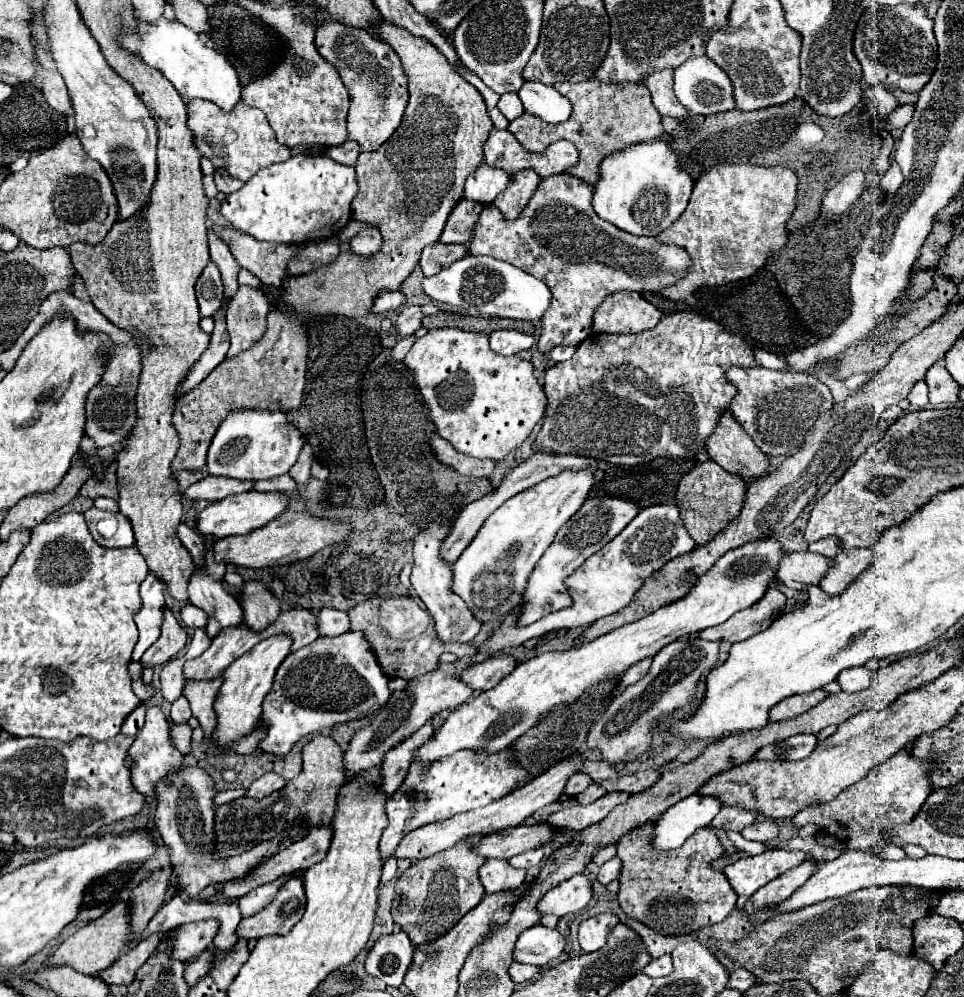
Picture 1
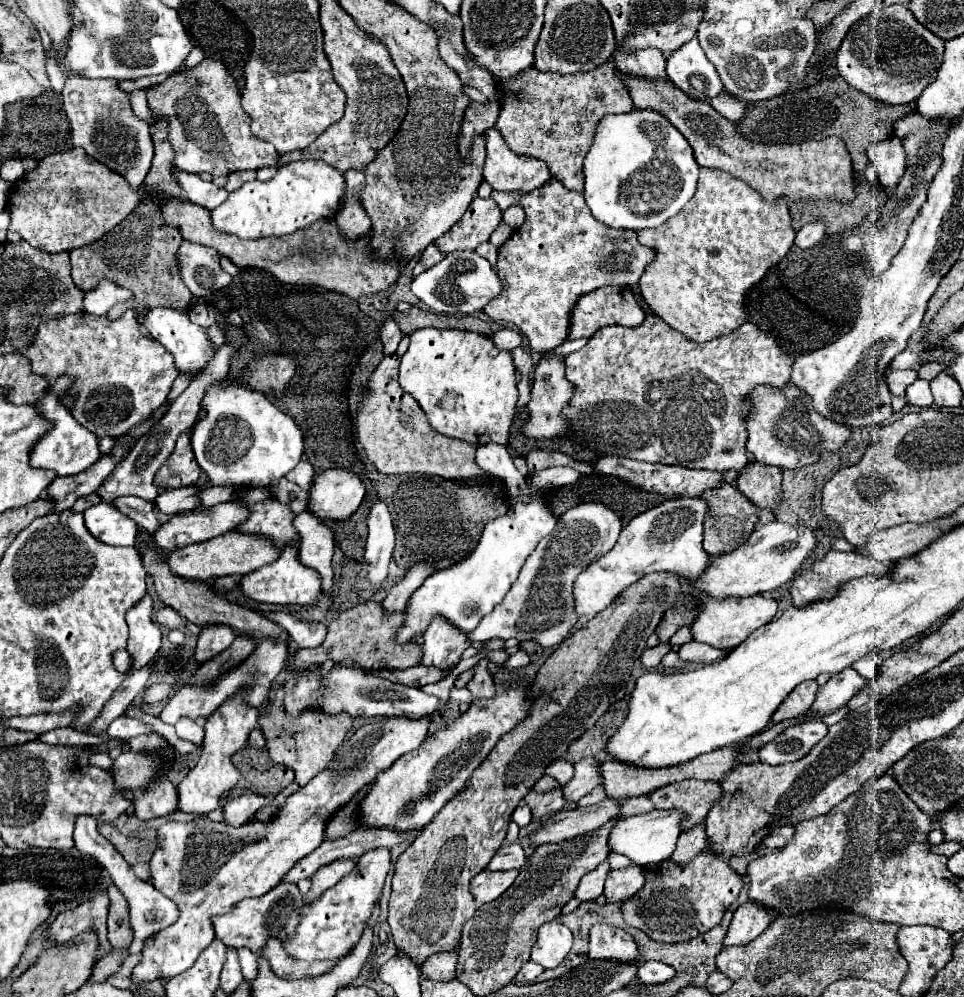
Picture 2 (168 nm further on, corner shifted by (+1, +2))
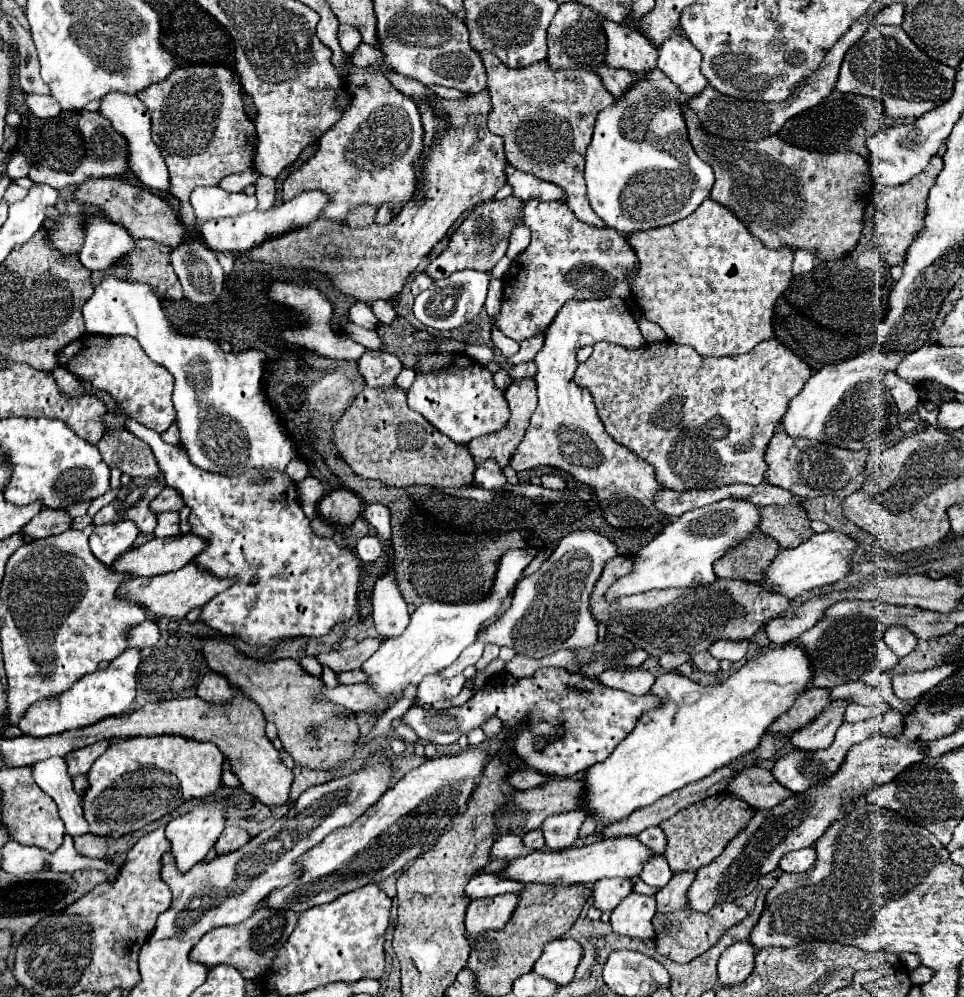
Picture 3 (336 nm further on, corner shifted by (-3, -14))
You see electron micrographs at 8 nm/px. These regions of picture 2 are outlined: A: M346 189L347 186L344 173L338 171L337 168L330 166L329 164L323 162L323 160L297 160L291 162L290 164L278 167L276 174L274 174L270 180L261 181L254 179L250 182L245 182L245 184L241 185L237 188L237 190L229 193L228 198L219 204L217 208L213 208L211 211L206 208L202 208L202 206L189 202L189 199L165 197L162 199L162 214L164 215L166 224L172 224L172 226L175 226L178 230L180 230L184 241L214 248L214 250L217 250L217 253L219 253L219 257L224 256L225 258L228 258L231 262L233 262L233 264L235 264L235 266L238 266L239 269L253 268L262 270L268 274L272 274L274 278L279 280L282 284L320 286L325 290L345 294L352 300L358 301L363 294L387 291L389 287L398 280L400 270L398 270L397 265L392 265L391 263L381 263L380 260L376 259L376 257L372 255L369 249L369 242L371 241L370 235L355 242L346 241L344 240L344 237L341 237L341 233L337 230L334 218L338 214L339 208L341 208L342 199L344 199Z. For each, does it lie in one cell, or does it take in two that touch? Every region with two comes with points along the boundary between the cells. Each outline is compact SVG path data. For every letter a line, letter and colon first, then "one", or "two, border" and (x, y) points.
A: two, border (211, 211), (211, 222), (218, 229), (241, 238), (284, 235), (317, 219), (333, 219)

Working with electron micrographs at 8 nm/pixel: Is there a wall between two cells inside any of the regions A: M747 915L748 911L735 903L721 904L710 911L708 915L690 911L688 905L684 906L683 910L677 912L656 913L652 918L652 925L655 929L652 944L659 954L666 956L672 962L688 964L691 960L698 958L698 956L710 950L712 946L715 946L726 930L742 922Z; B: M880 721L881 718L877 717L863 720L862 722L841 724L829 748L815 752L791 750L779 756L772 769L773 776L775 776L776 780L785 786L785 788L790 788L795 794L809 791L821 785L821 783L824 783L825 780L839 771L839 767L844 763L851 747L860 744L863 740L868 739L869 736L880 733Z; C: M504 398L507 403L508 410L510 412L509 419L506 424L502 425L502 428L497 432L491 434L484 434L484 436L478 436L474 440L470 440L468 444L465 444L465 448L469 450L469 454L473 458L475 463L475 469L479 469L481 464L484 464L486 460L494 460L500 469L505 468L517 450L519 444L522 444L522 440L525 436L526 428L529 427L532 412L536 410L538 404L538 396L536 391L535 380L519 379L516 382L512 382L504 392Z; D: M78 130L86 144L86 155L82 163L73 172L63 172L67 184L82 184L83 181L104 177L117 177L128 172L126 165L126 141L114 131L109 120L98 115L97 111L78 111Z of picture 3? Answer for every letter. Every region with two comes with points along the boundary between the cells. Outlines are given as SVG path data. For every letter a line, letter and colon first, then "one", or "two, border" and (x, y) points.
A: one
B: one
C: one
D: one

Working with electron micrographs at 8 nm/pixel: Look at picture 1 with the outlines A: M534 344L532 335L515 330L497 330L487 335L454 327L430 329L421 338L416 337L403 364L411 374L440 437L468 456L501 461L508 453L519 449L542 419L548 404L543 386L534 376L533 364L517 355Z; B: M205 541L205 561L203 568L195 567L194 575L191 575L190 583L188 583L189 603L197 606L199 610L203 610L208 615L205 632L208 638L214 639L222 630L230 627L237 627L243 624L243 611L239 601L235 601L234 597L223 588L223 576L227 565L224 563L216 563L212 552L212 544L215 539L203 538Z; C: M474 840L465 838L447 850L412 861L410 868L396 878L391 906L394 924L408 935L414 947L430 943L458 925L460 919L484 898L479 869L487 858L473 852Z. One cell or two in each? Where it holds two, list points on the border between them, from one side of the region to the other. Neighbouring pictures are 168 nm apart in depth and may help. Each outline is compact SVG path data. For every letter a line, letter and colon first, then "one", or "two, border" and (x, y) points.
A: two, border (489, 335), (489, 346), (494, 351), (502, 355), (516, 355)
B: one
C: one

